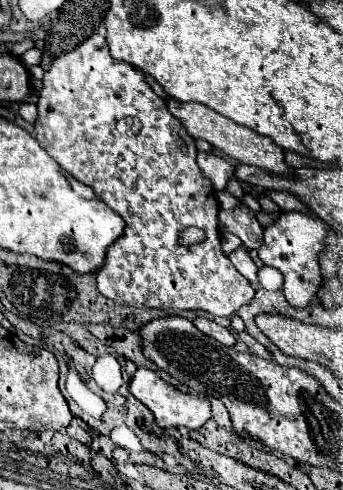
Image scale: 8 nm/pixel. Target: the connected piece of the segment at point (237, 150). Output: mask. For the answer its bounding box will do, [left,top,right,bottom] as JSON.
[166,98,292,176]

